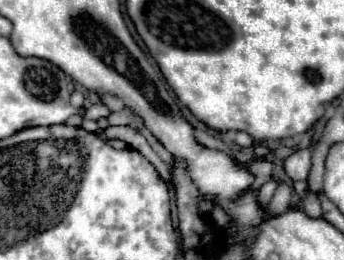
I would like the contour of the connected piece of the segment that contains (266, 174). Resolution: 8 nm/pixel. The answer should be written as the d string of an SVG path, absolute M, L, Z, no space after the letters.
M256 161L254 165L250 165L248 167L248 171L256 177L256 181L254 181L254 187L260 187L260 185L264 185L270 177L272 177L272 165L268 163L268 161Z

